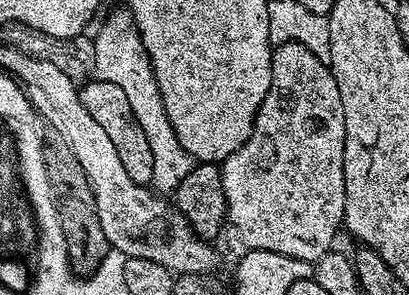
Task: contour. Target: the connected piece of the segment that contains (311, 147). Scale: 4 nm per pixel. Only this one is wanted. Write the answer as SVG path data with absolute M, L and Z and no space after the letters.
M285 39L272 51L272 78L270 79L270 91L266 91L266 99L262 99L262 107L258 107L256 126L252 128L250 139L234 151L220 165L222 175L222 191L226 195L226 218L229 226L236 228L236 233L245 241L247 248L261 249L262 251L278 252L279 255L293 256L294 259L316 262L319 257L333 248L332 240L336 232L341 232L344 224L344 204L346 203L346 183L344 182L344 112L342 111L342 95L338 91L338 83L334 79L331 68L326 64L325 58L320 57L314 51L310 51L302 43Z

